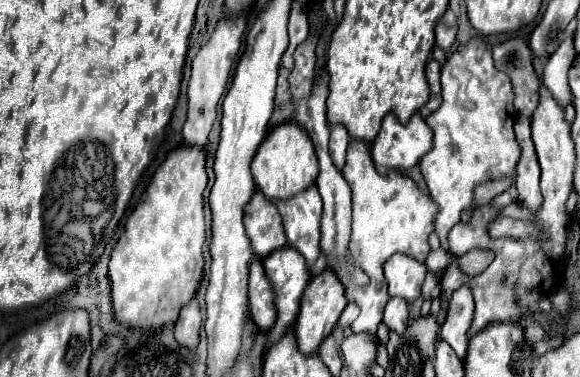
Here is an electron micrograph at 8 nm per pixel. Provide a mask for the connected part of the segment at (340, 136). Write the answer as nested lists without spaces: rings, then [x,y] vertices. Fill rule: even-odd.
[[[342,124],[330,126],[330,156],[338,168],[344,168],[346,164],[346,148],[348,148],[350,136]]]

